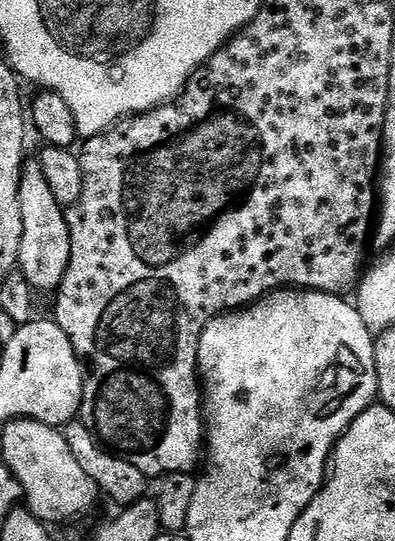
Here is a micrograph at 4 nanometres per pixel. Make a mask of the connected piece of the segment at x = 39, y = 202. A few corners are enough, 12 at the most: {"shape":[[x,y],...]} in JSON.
{"shape":[[39,159],[22,170],[18,270],[55,293],[70,262],[65,205]]}

